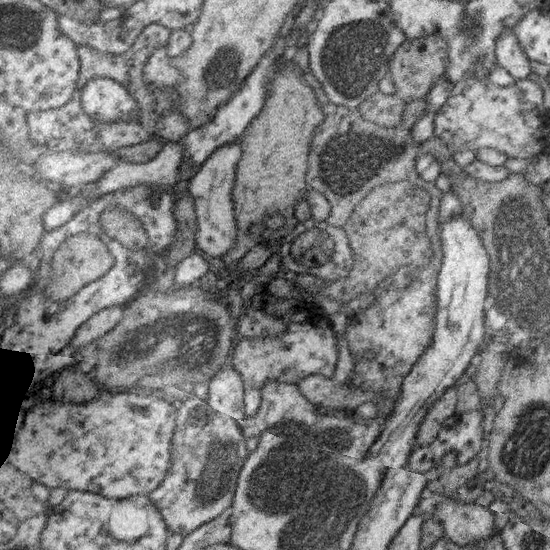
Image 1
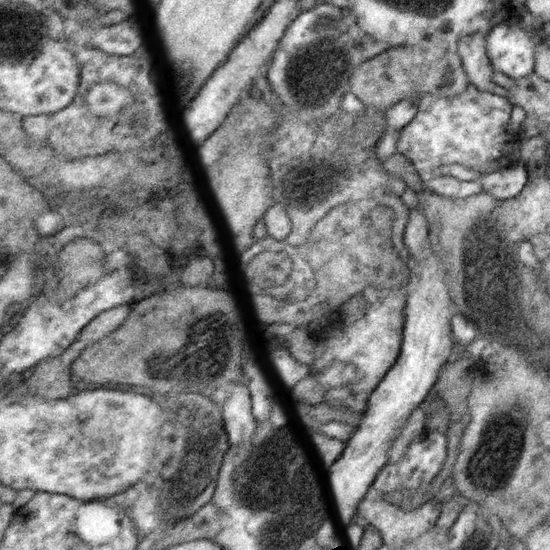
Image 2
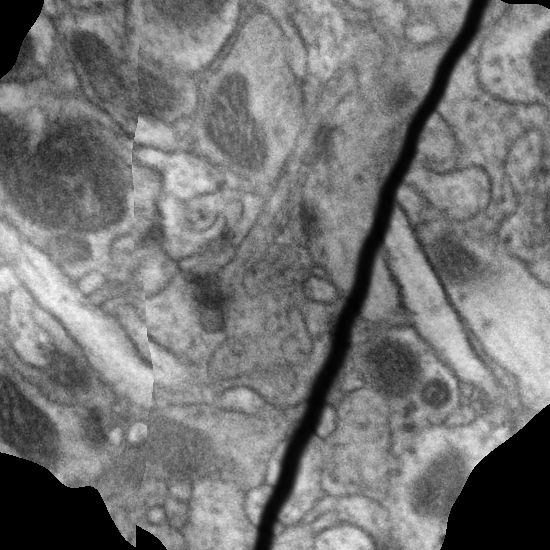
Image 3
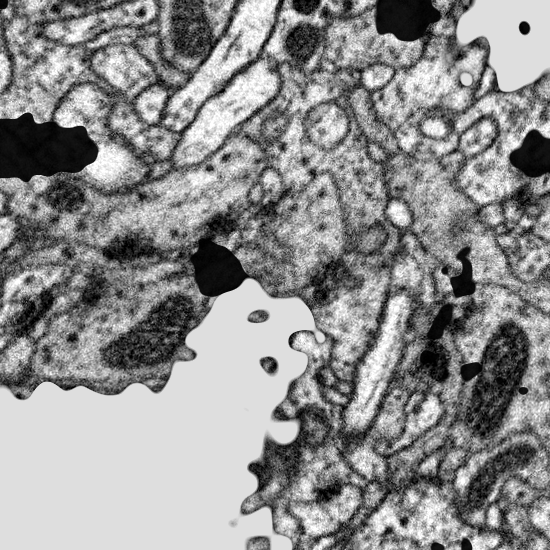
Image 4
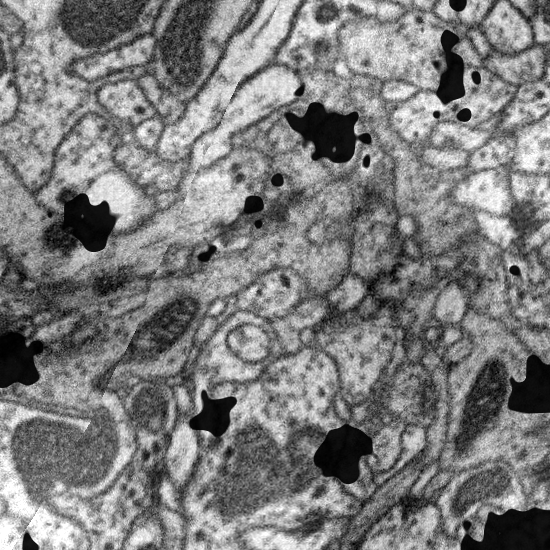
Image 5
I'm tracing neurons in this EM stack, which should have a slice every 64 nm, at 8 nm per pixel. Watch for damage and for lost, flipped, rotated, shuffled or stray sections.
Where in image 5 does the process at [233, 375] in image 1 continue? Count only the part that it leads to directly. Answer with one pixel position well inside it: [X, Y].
[183, 457]

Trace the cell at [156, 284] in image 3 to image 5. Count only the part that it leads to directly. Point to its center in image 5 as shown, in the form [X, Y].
[277, 445]

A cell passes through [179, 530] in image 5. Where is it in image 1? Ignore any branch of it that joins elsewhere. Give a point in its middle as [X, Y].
[219, 531]

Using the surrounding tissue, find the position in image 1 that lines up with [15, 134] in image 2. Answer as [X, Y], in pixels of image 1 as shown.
[19, 129]

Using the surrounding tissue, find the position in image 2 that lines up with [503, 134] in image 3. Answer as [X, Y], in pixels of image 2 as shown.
[109, 65]

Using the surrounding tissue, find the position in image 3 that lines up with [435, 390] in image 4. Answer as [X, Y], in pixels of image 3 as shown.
[45, 367]

